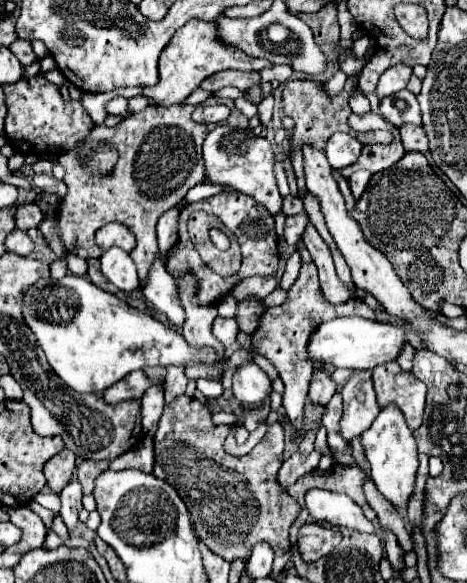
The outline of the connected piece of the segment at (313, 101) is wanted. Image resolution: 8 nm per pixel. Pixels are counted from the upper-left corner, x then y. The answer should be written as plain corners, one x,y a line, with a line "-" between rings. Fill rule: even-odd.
356,77
348,79
346,81
346,87
344,91
332,101
328,99
328,95
324,93
322,85
318,81
288,81
284,85
284,91
282,91
282,99
284,99
284,113
288,117
292,117
296,121
296,127
294,127
294,153
292,153
292,167
294,167
294,173
298,177
298,191
300,191
300,197
304,197
304,191
306,191
306,185
304,185
304,175
302,175
302,157
300,157
300,145
302,141
310,141
312,147
316,149
324,149
328,137
332,137
332,133
336,131
350,131
360,143
390,143
394,137
390,131
366,131
366,133
358,133
354,129
350,129
348,125
348,117
350,117
350,107
348,107
348,97
350,93
354,91
356,87

